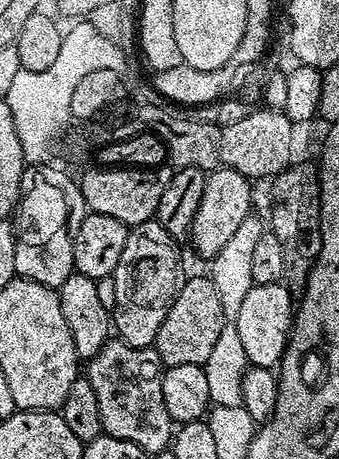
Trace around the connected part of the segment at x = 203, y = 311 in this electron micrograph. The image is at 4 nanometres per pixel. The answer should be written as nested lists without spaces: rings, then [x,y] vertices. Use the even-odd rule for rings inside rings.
[[[188,276],[183,282],[181,291],[177,291],[177,299],[173,299],[173,307],[169,307],[169,315],[165,315],[161,323],[161,331],[157,331],[157,339],[153,348],[160,356],[163,367],[182,367],[184,363],[204,365],[209,359],[217,338],[228,324],[225,311],[221,307],[221,299],[217,295],[217,287],[213,287],[210,276]]]

